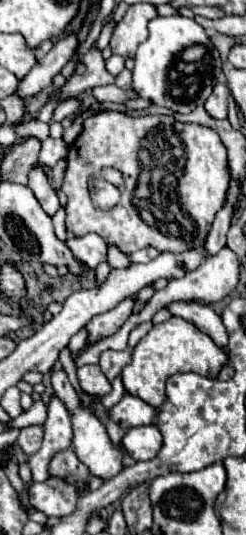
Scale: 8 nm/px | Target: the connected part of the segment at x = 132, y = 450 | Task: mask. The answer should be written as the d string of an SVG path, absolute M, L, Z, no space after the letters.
M153 424L129 428L121 444L133 460L151 460L161 448L161 432Z

